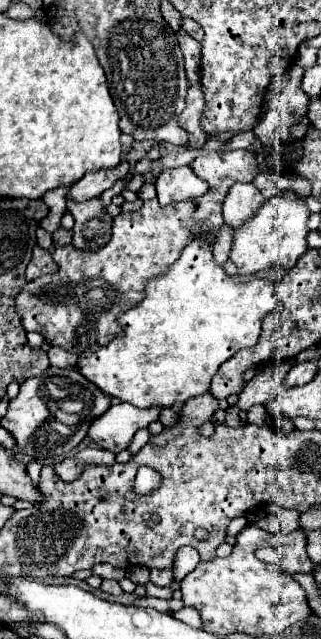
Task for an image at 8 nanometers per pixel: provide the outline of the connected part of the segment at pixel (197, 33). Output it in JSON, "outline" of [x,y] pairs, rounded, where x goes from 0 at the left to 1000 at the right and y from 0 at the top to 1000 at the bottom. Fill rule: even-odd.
{"outline":[[[570,28],[570,44],[576,44],[614,66],[632,63],[632,44],[620,41],[620,34],[607,34],[607,31],[595,31],[595,28]]]}

